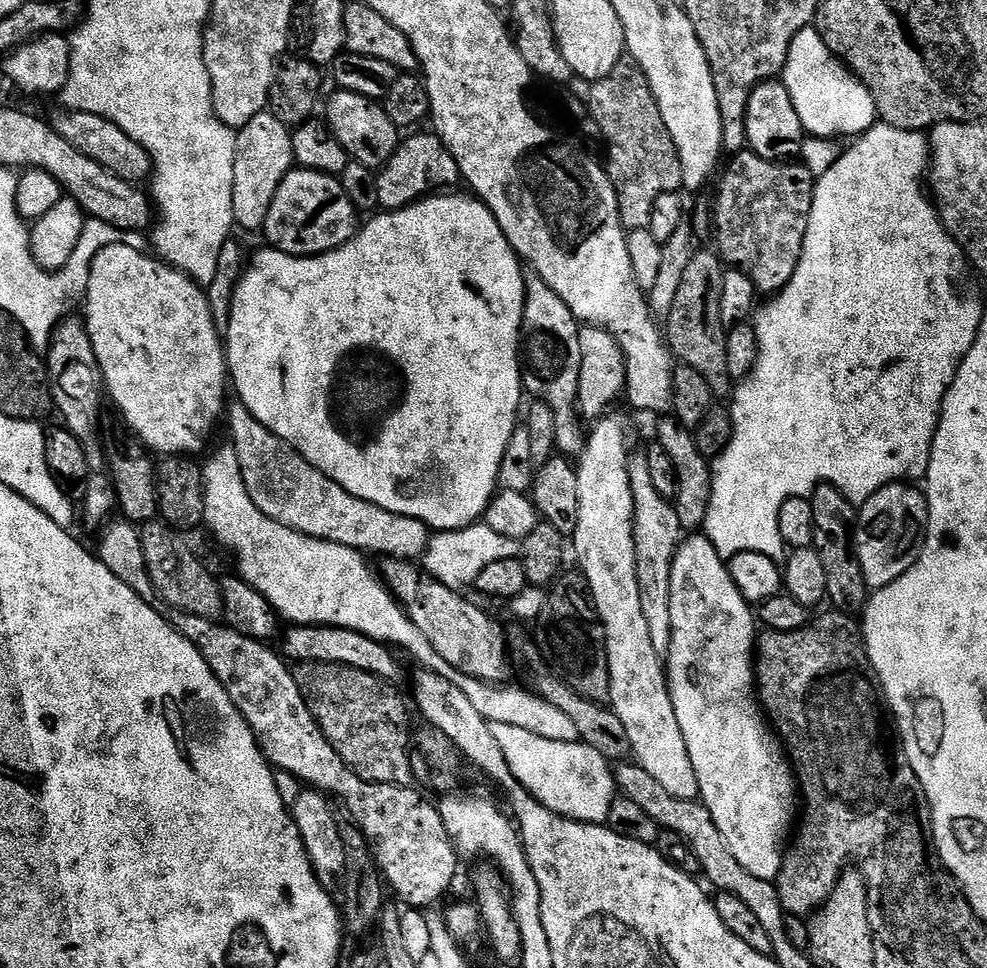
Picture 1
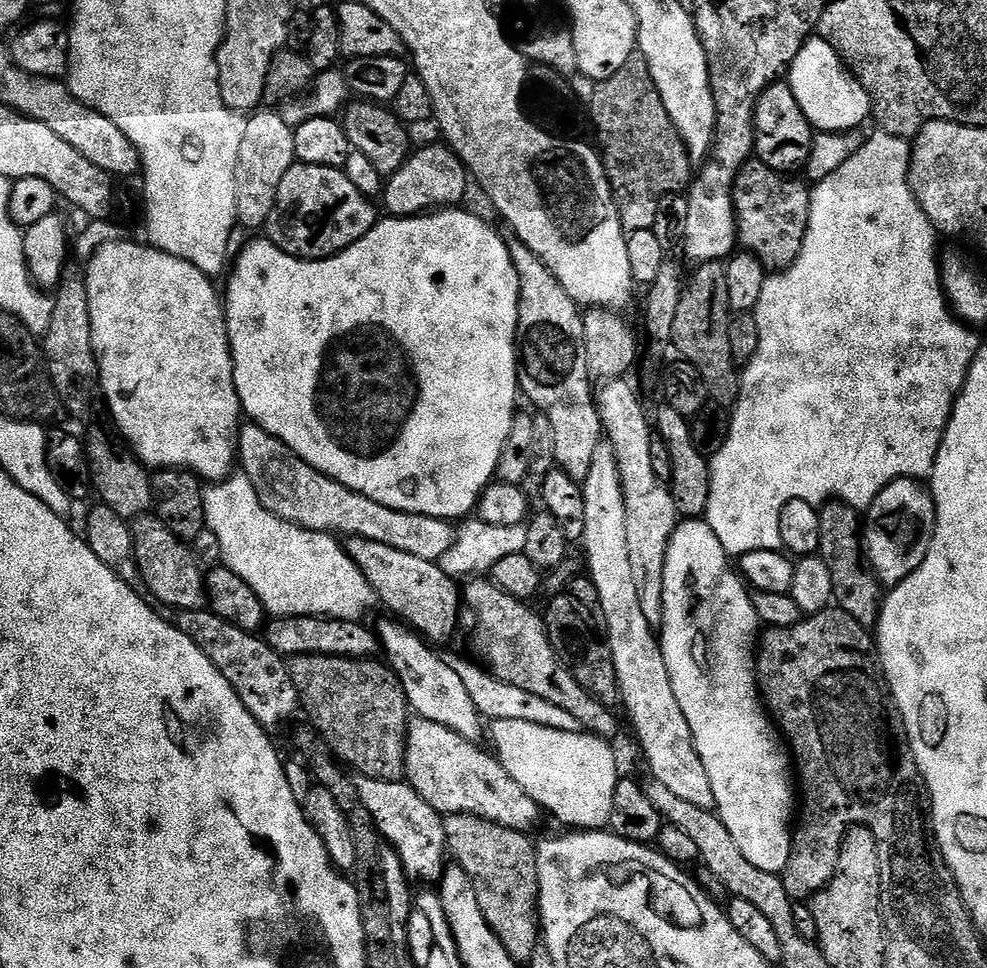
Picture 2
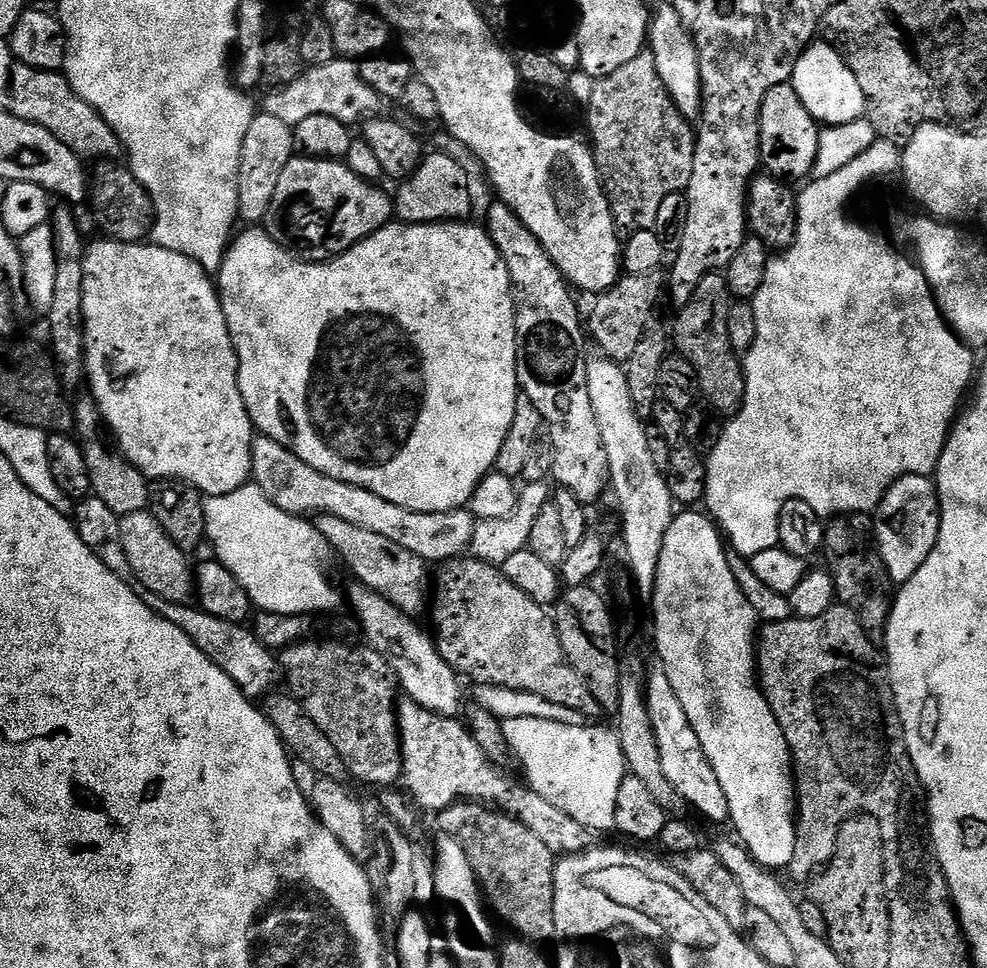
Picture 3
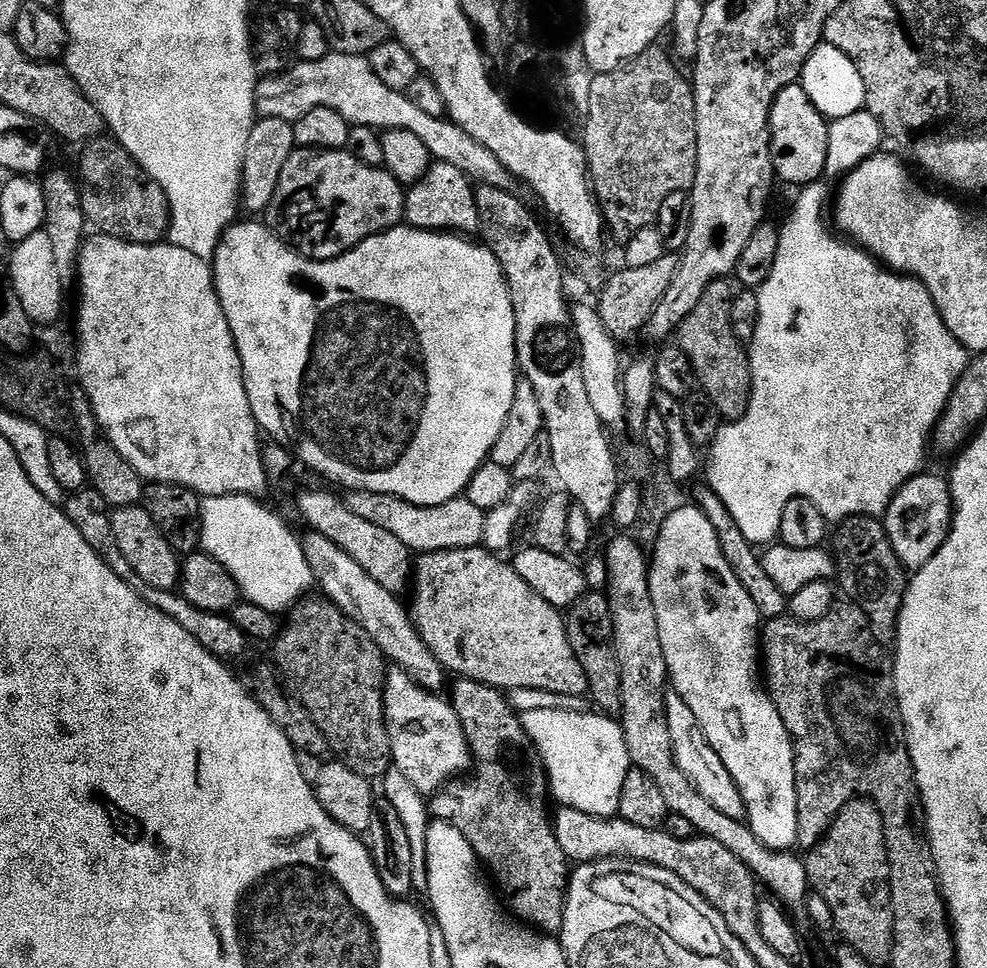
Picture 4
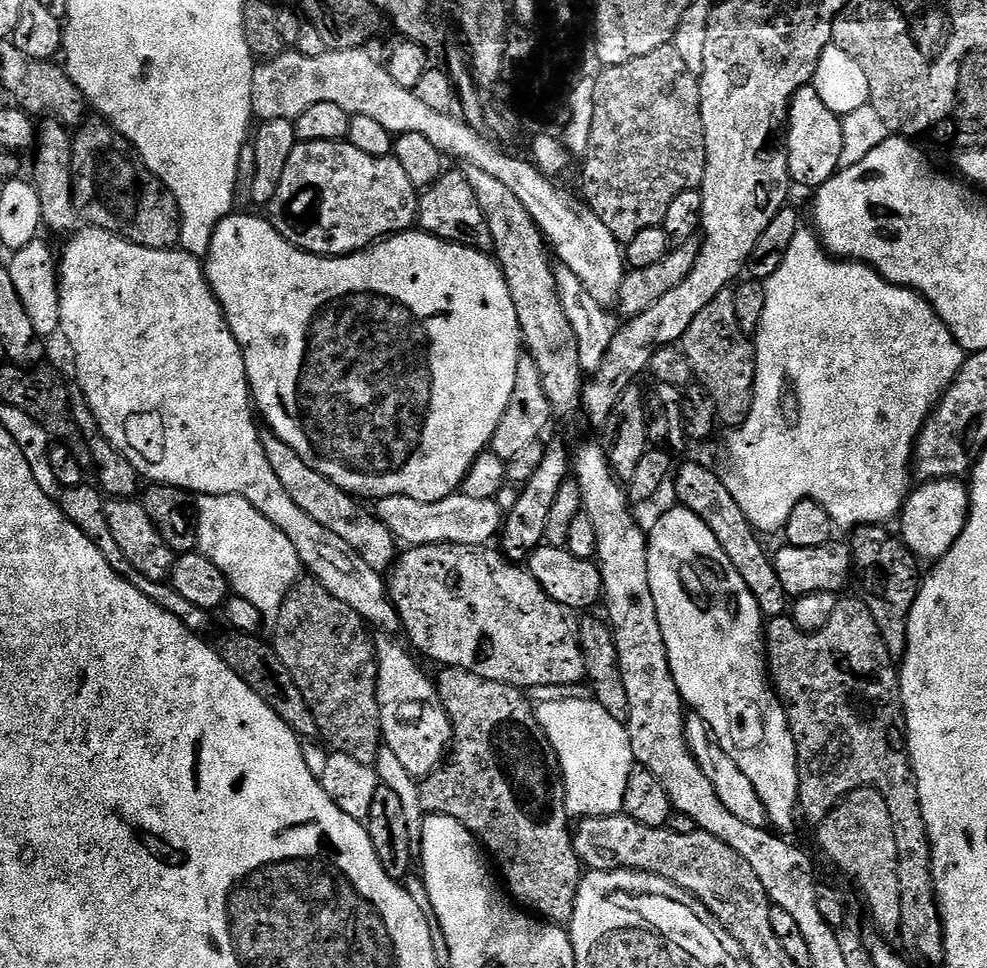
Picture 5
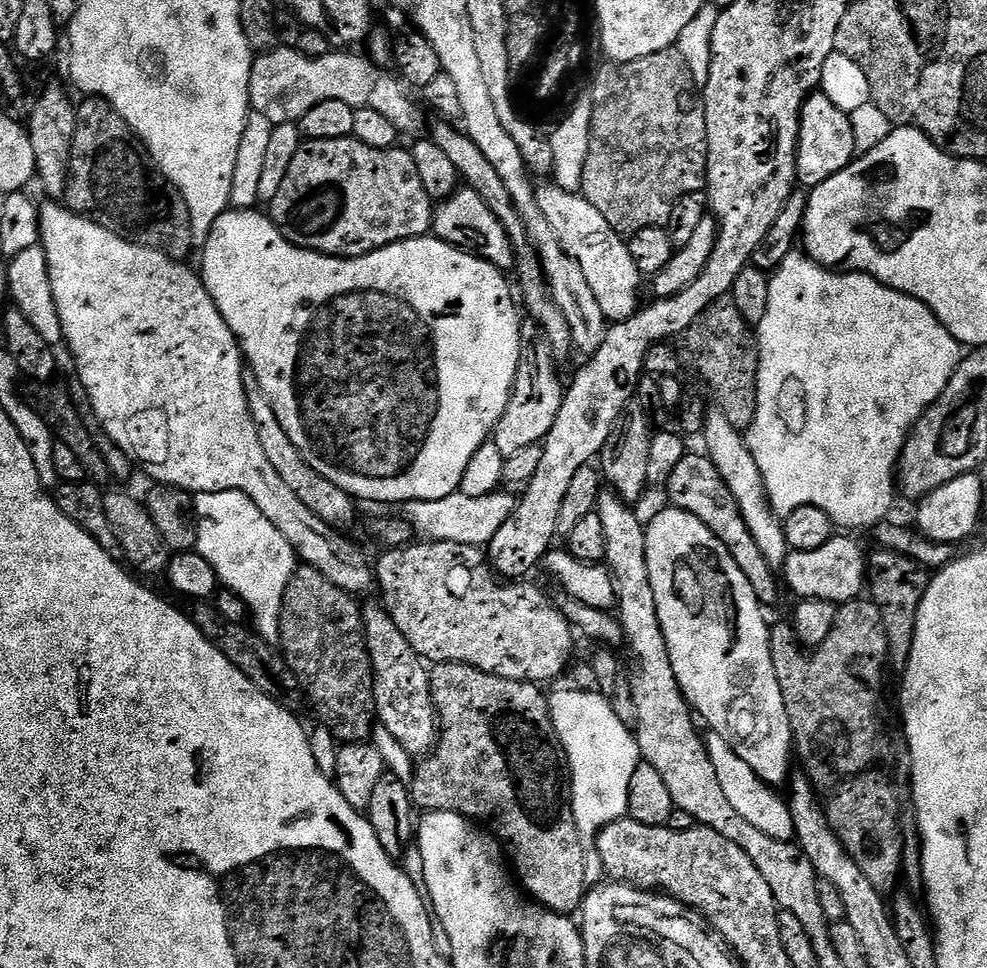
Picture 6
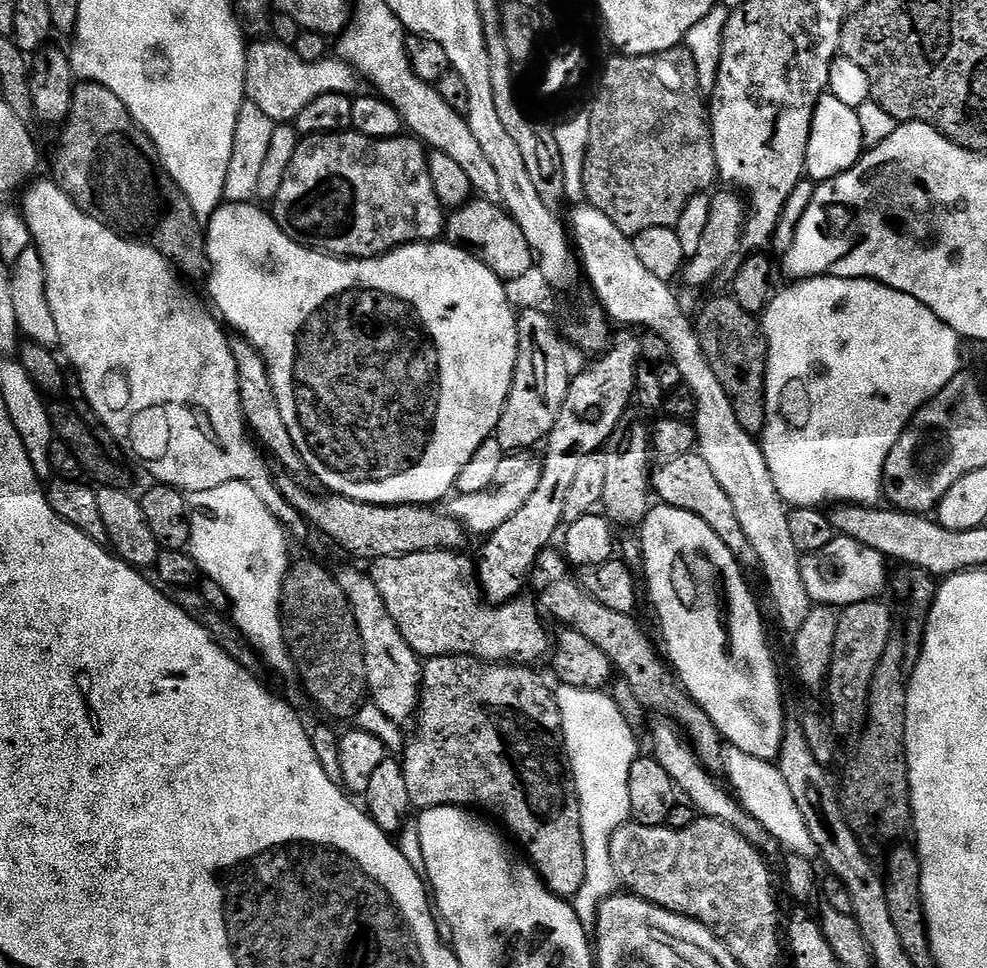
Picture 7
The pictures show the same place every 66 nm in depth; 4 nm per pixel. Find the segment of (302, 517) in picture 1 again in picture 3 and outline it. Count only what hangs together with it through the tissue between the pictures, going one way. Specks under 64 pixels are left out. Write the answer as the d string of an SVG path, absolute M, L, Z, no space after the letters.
M257 435L252 441L252 480L274 506L290 515L308 518L313 514L327 514L354 522L354 526L362 526L362 530L371 530L398 542L398 546L406 546L410 554L418 554L425 562L455 560L469 551L474 538L477 519L464 508L452 512L411 512L394 506L394 502L386 502L386 498L378 498L378 494L370 490L338 482L314 470L314 466L306 466L298 454L269 436Z

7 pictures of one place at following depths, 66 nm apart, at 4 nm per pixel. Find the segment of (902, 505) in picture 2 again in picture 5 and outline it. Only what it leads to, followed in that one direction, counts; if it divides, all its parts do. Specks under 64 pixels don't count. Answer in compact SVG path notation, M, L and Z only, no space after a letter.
M949 478L929 480L919 486L921 488L913 487L909 491L904 507L900 509L898 535L917 560L935 562L952 549L966 526L970 511L969 485L963 479Z

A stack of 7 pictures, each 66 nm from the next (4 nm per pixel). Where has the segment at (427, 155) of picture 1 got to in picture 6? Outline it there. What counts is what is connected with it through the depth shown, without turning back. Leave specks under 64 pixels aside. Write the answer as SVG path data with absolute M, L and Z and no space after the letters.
M467 186L457 188L456 192L447 196L435 205L432 213L431 235L437 240L452 244L472 256L478 256L501 270L512 270L516 267L516 250L513 248L502 222L494 218L494 212L474 190Z

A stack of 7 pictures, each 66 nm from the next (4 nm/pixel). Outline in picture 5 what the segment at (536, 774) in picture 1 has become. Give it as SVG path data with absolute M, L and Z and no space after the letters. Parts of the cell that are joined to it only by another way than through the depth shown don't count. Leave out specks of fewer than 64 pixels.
M595 698L562 700L535 705L536 717L560 759L564 797L573 817L615 816L623 813L626 782L634 767L625 724L610 718Z

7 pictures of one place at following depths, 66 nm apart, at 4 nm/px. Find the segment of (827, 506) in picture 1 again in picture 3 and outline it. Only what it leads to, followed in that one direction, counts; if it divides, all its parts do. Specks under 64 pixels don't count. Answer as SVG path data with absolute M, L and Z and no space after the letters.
M864 514L839 515L825 523L822 549L823 559L828 559L827 571L831 572L836 587L836 599L850 610L854 610L854 614L858 614L858 622L862 622L869 636L883 637L888 626L888 616L892 613L892 579L882 562L880 552L876 549L869 517Z

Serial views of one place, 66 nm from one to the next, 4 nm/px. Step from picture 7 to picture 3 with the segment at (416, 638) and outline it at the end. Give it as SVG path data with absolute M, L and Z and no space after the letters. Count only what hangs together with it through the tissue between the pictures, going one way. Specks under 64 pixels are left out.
M464 554L455 560L445 560L439 565L440 573L434 576L434 599L430 604L432 624L436 627L434 639L436 648L446 658L446 662L461 677L473 680L476 686L509 688L512 691L528 691L541 698L561 706L578 710L587 718L601 715L602 709L597 704L594 694L586 690L586 682L568 664L564 656L562 642L558 642L556 621L545 605L534 602L530 594L524 594L504 576L495 564Z

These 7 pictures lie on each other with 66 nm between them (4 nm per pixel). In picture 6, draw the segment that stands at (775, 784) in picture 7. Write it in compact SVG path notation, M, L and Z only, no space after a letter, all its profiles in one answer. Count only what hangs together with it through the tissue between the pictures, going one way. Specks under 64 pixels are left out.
M709 731L706 736L706 747L710 762L714 762L714 774L718 774L718 783L722 785L722 791L730 801L730 806L750 822L750 826L758 826L762 834L770 834L770 838L779 840L792 840L796 835L792 815L788 809L788 801L783 795L779 796L773 785L767 784L759 776L734 754L734 750L726 743L717 732Z

